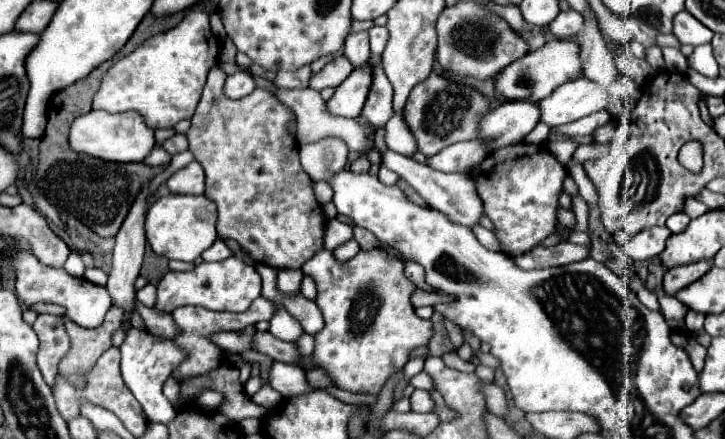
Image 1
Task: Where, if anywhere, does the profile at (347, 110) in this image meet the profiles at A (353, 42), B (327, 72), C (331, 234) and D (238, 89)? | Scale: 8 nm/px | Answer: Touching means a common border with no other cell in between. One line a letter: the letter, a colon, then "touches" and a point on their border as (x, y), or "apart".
A: touches (361, 66)
B: touches (345, 79)
C: apart
D: apart

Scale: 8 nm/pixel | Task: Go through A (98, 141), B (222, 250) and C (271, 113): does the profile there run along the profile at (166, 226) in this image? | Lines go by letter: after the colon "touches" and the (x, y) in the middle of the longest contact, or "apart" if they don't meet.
A: apart
B: touches (209, 246)
C: touches (216, 213)

